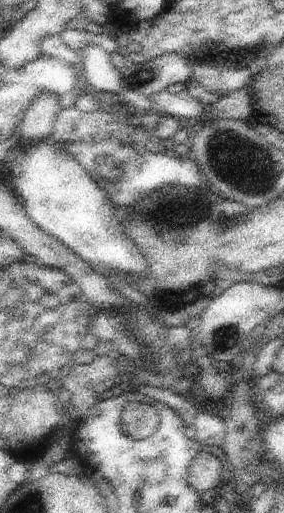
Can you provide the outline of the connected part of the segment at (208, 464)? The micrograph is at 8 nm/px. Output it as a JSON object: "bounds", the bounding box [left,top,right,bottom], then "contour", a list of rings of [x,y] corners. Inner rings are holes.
{"bounds":[189,448,225,493],"contour":[[[201,448],[199,455],[193,459],[189,466],[189,483],[200,493],[207,489],[213,489],[221,483],[223,467],[225,465],[221,465],[219,458]]]}

